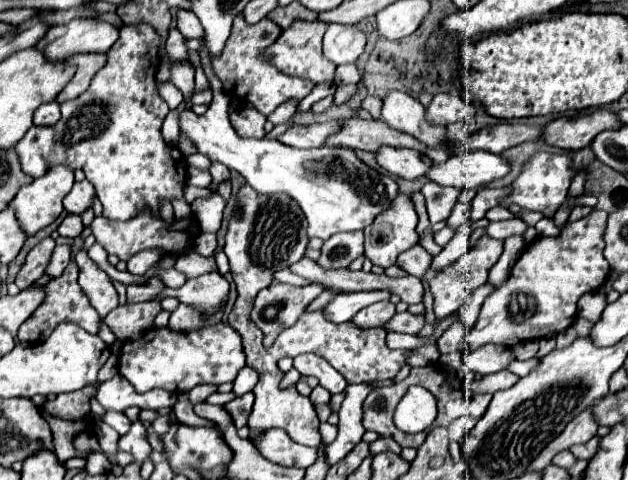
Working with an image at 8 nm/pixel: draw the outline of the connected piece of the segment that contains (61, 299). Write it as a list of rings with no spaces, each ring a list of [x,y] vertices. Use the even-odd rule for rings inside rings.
[[[70,261],[68,265],[70,265],[70,267],[64,269],[62,277],[52,279],[52,281],[46,283],[46,287],[44,287],[44,301],[42,301],[40,307],[26,319],[26,323],[18,329],[18,341],[30,341],[30,343],[32,343],[32,341],[38,341],[39,339],[39,341],[42,342],[51,335],[56,325],[62,323],[62,321],[72,321],[72,323],[80,325],[82,329],[86,329],[88,333],[98,335],[98,331],[100,331],[100,317],[96,315],[96,309],[90,305],[90,299],[84,295],[84,291],[80,289],[78,281],[76,281],[76,279],[78,279],[76,267],[74,267],[76,263]]]

